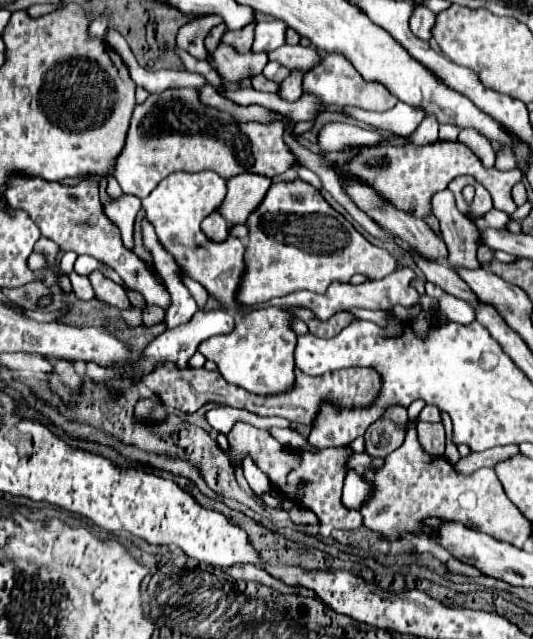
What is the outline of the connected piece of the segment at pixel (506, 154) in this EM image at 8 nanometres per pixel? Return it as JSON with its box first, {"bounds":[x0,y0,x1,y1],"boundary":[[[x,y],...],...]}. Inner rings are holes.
{"bounds":[495,145,517,171],"boundary":[[[503,145],[503,147],[497,151],[495,167],[499,167],[499,171],[507,171],[507,169],[513,169],[515,165],[517,165],[517,161],[515,161],[515,153],[511,151],[509,145]]]}

